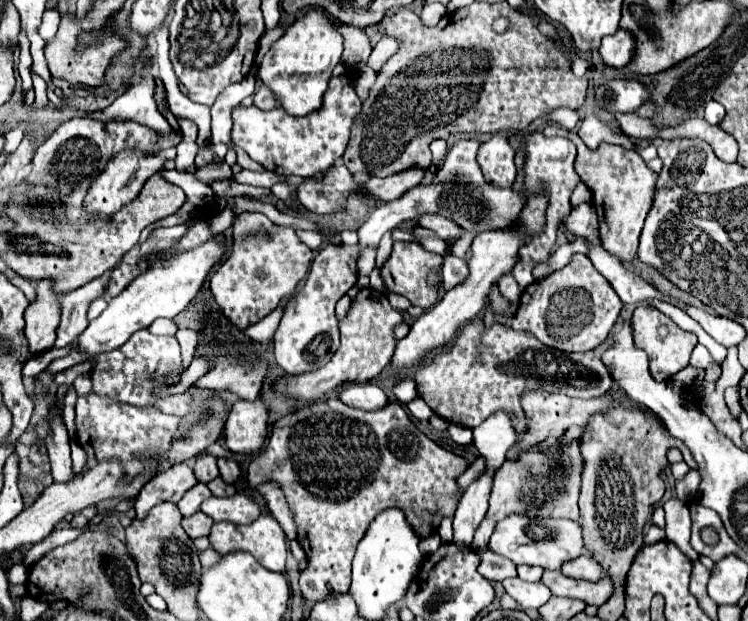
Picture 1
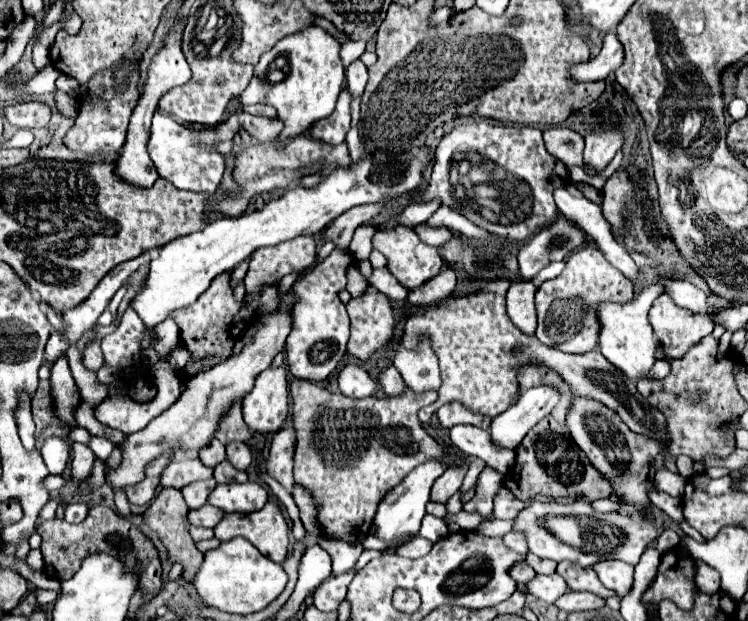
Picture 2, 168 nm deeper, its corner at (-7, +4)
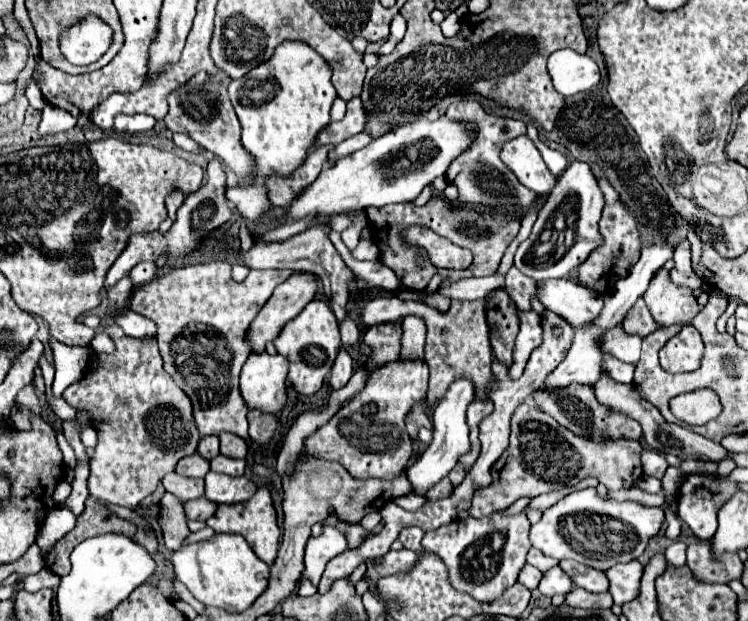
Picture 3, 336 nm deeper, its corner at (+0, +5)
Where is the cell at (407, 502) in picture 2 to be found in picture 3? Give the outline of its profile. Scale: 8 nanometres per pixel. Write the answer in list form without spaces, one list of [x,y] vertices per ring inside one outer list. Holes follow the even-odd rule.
[[[463,377],[463,379],[453,381],[449,385],[449,389],[445,391],[443,399],[437,403],[437,407],[433,411],[433,429],[435,429],[433,441],[425,449],[421,459],[407,469],[407,477],[413,485],[413,493],[423,495],[433,483],[447,477],[449,471],[457,465],[457,459],[469,451],[469,427],[465,421],[465,411],[471,401],[475,401],[475,387],[473,387],[471,379]]]

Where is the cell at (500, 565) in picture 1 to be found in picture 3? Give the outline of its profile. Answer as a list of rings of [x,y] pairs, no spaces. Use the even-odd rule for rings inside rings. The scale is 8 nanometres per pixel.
[[[525,565],[521,575],[519,575],[519,581],[527,587],[527,589],[537,589],[539,581],[541,581],[541,571],[537,571],[533,565]]]

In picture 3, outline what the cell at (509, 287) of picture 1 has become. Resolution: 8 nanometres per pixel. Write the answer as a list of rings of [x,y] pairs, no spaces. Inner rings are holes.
[[[573,161],[557,177],[557,187],[553,187],[545,207],[539,211],[531,237],[519,245],[515,253],[515,267],[535,281],[569,277],[591,255],[593,249],[601,247],[599,219],[603,205],[605,199],[591,167],[587,163]]]

